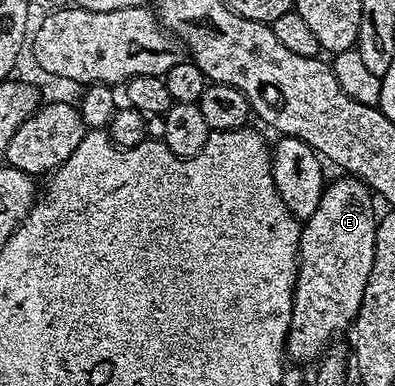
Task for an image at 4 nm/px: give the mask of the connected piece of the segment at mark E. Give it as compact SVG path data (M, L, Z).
M339 175L324 188L317 211L302 222L293 315L287 332L286 356L290 360L318 362L334 342L331 340L352 328L365 295L365 283L369 283L369 271L373 271L377 212L371 200L373 194L365 182Z

